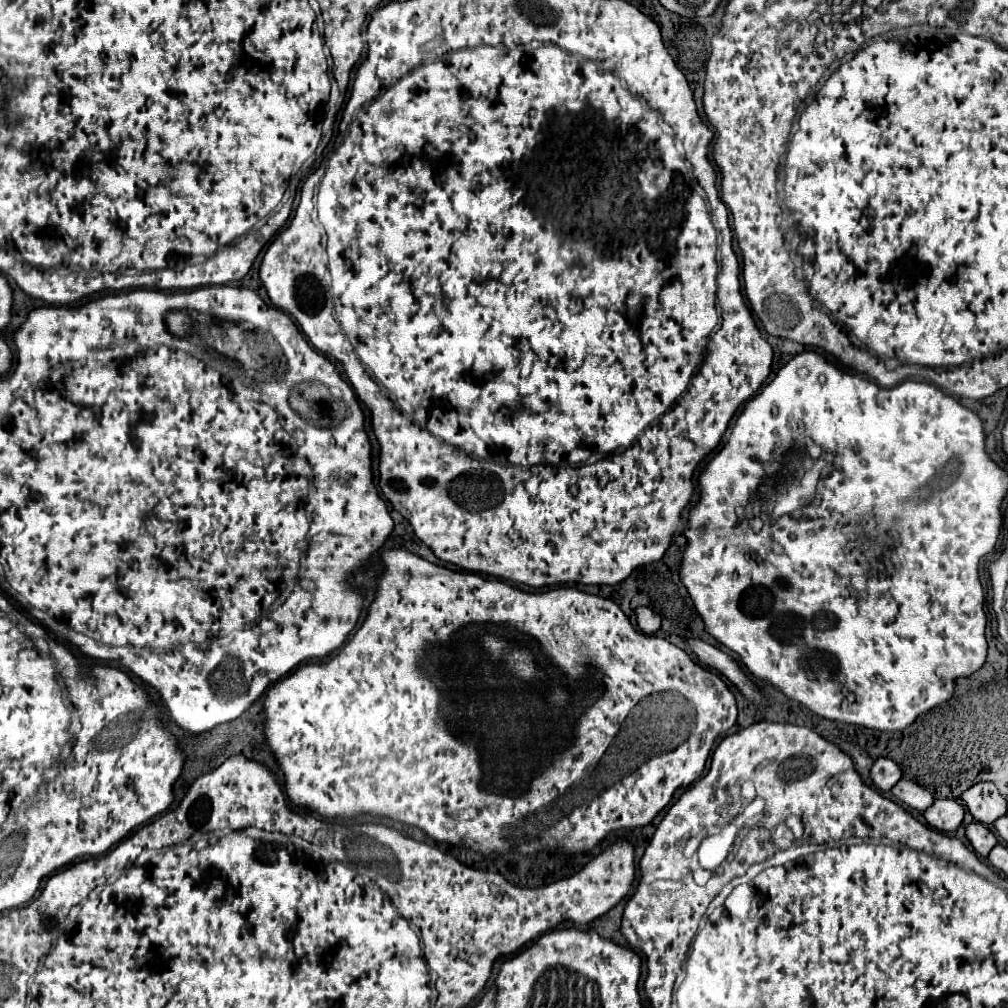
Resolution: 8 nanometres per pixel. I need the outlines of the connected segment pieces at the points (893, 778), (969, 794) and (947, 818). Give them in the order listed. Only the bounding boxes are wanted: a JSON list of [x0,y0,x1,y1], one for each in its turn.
[[871,759,901,791],[963,783,1007,825],[923,799,965,833]]

